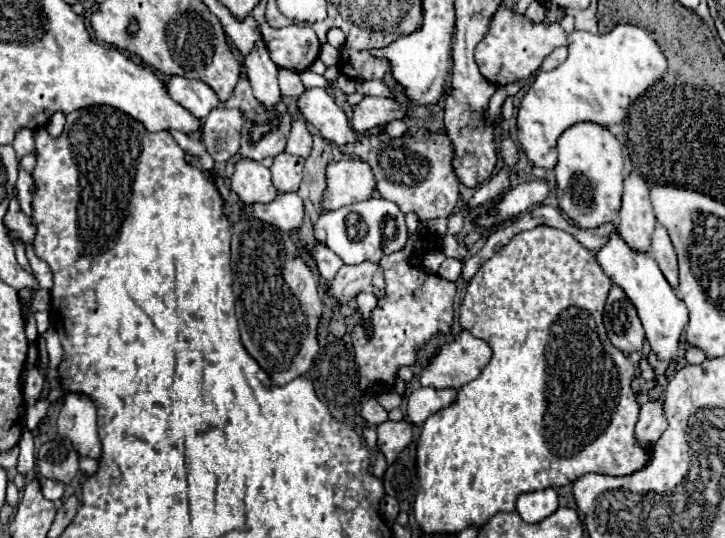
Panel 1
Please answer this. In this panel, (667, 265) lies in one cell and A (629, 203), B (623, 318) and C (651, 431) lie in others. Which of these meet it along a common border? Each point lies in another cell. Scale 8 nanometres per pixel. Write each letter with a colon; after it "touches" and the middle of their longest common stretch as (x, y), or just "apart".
A: touches (650, 237)
B: apart
C: apart

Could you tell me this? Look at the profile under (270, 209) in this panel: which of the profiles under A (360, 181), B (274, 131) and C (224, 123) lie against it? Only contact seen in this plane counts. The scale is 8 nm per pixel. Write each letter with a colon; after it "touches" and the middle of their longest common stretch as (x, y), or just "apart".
A: apart
B: apart
C: apart

